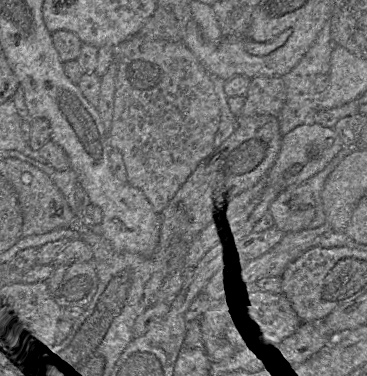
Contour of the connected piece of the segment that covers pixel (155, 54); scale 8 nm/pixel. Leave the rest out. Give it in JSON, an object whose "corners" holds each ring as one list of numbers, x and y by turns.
{"corners":[[134,35,112,48,114,48,114,58,117,62,118,71,115,84,112,123,109,130,109,143,112,149,118,150,123,156,128,183,144,193,155,213,159,215,198,164,215,150,213,146,214,137,220,122,218,96,214,90,210,74,183,42,150,40]]}

